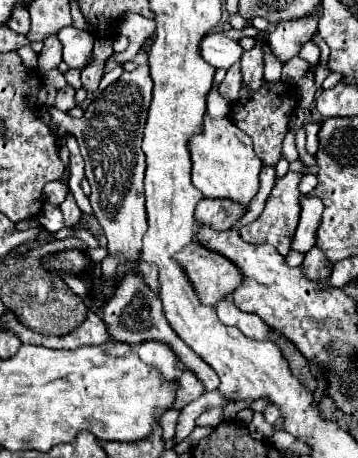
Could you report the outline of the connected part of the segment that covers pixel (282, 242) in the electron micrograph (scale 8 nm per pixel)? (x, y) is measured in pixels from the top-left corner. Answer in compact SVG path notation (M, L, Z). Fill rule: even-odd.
M287 171L283 177L277 177L275 187L267 199L263 213L251 225L239 229L239 235L243 237L243 241L247 241L247 243L269 243L283 255L287 255L291 251L291 241L293 241L295 229L299 223L299 213L301 213L301 205L299 205L299 195L301 195L299 181L301 181L301 177L303 175L295 173L295 171Z

